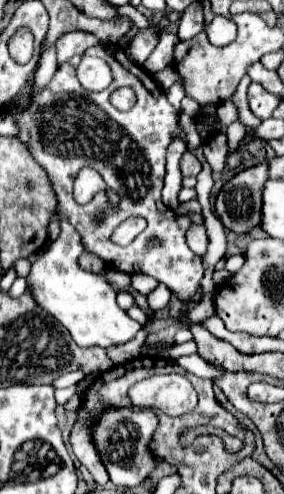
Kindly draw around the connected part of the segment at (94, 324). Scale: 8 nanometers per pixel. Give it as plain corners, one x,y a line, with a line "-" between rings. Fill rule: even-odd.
63,220
61,230
63,232
53,242
53,246
39,252
39,258
31,264
31,272
27,276
27,290
45,312
49,312
69,330
71,338
79,346
97,344
101,348
109,348
113,344
123,344
131,340
141,330
141,324
131,320
127,312
117,306
117,294
105,278
79,268
77,260
83,254
83,242
75,228

